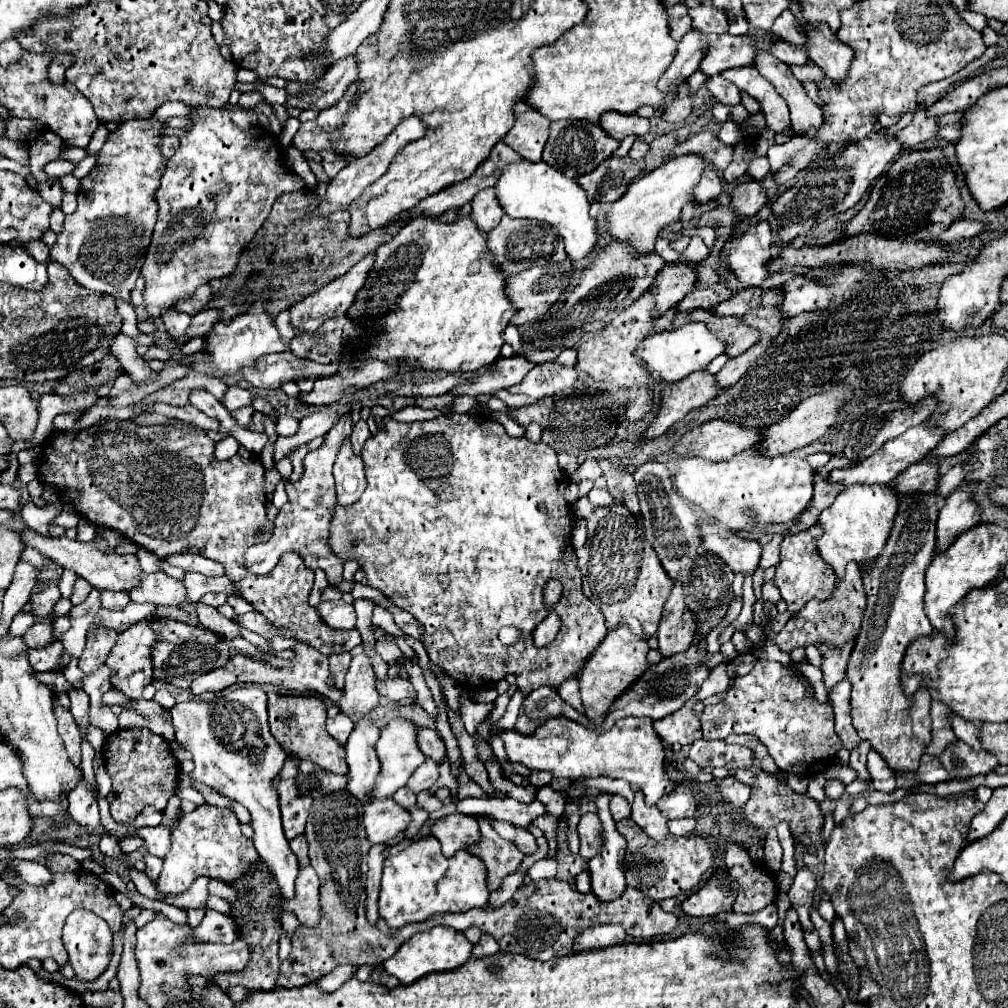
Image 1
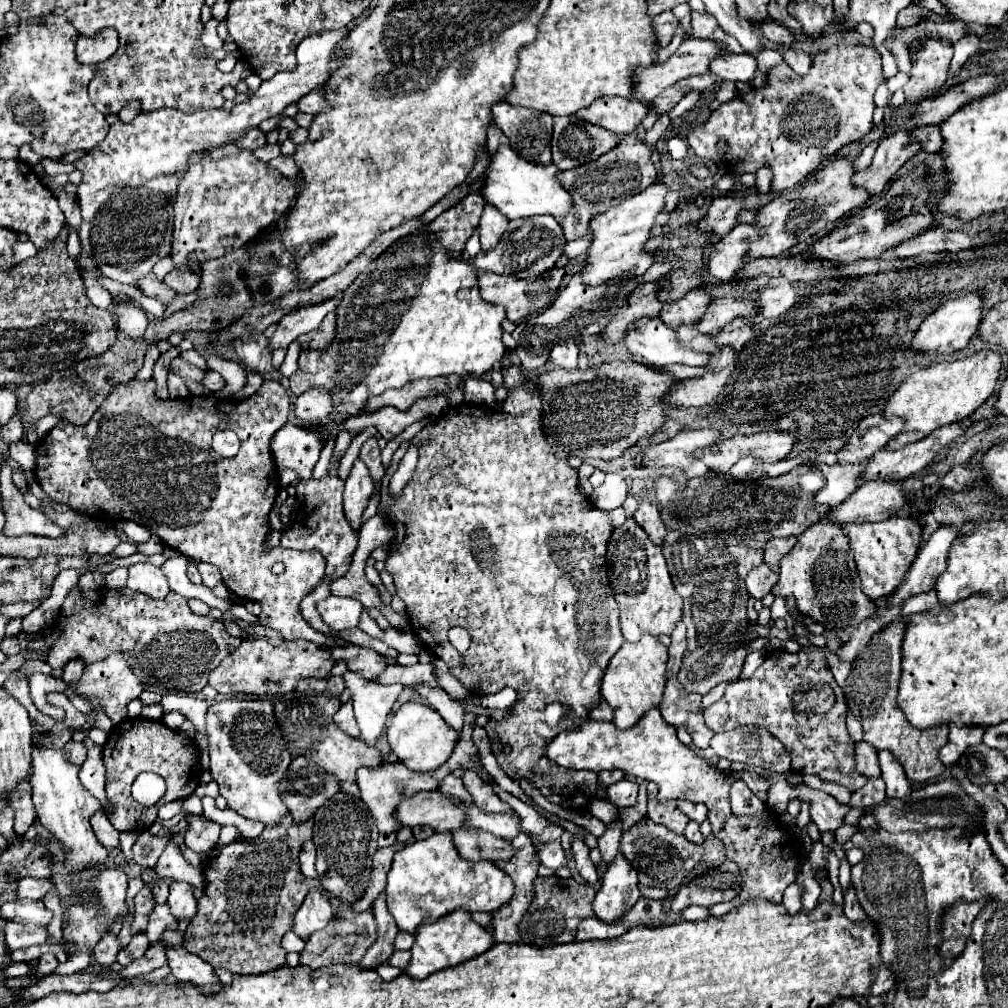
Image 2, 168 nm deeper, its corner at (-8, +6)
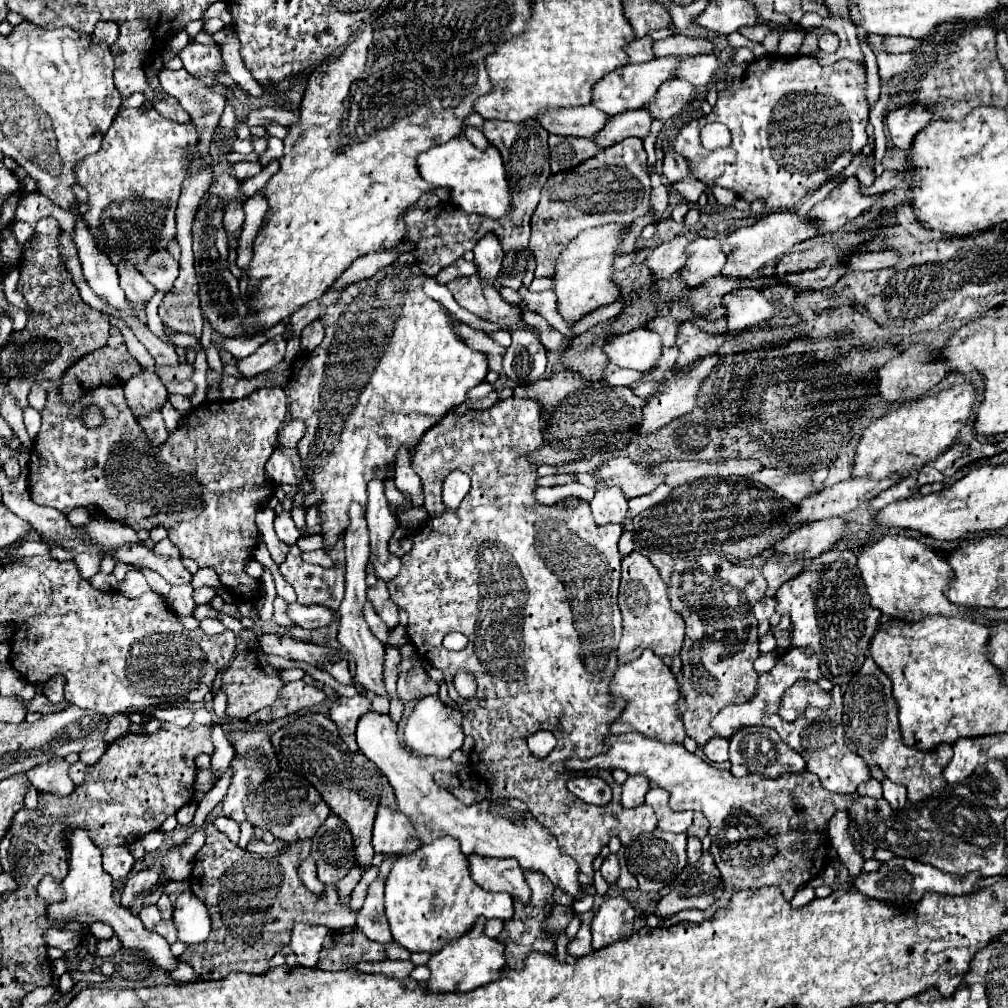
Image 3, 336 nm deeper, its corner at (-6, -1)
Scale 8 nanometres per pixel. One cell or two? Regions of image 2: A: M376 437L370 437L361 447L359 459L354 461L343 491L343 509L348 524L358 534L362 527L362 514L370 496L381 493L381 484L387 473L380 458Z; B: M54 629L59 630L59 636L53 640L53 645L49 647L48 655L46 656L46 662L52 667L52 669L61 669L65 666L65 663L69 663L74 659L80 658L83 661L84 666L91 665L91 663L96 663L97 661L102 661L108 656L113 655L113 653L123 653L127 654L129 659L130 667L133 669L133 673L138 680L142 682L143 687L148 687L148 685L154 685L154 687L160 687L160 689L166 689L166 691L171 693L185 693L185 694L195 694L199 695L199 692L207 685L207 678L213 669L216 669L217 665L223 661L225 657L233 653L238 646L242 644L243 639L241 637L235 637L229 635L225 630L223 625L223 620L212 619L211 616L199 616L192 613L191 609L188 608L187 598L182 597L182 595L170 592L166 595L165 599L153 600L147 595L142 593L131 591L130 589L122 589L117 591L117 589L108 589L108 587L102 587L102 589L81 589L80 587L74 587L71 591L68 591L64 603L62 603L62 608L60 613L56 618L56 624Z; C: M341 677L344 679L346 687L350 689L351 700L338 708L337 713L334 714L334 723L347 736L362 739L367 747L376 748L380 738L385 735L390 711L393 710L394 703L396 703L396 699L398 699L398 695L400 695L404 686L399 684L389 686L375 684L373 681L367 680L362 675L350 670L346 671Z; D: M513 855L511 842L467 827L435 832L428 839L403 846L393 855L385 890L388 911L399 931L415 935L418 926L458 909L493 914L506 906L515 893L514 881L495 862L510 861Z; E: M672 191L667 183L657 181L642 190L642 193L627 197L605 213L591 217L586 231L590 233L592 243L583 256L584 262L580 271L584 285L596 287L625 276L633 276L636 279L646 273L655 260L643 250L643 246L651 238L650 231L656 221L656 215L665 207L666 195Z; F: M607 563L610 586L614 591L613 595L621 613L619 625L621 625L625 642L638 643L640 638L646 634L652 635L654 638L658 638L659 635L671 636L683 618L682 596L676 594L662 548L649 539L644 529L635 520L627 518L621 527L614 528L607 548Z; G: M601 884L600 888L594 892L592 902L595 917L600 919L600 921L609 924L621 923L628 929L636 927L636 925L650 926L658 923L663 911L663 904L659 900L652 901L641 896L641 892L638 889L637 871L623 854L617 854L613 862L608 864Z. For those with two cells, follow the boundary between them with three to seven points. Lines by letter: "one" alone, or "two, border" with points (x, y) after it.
A: two, border (358, 459), (365, 464), (371, 476), (373, 493)
B: one
C: two, border (351, 700), (350, 703), (359, 737)
D: two, border (451, 831), (453, 845), (463, 858), (472, 861), (485, 859), (494, 862)
E: one
F: one
G: two, border (641, 896), (622, 916), (620, 922)

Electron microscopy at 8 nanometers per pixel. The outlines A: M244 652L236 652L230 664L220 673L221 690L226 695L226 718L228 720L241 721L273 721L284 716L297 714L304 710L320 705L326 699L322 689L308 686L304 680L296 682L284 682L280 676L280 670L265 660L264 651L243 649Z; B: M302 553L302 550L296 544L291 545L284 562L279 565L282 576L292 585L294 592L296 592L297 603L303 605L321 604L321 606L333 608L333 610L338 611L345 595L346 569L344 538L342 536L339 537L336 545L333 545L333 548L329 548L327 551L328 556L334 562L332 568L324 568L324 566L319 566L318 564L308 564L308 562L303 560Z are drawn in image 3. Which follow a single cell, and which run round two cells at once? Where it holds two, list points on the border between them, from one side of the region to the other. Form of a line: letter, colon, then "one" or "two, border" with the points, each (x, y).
A: two, border (286, 683), (279, 691), (279, 696), (272, 705), (252, 713), (247, 719)
B: one

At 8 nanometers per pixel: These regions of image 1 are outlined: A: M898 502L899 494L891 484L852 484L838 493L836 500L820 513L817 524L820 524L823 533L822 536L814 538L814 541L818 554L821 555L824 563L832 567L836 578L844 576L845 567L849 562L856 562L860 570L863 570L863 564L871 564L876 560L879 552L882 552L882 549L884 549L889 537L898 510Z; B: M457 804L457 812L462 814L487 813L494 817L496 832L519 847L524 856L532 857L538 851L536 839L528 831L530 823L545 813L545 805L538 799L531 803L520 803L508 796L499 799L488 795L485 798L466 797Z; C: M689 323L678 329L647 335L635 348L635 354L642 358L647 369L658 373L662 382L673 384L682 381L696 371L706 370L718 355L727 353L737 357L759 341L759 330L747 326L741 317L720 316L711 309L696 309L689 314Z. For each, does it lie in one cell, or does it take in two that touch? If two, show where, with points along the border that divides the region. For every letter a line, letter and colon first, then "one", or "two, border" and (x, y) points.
A: one
B: two, border (494, 820), (503, 819), (527, 830)
C: two, border (690, 321), (702, 321), (711, 328), (726, 344), (725, 352)

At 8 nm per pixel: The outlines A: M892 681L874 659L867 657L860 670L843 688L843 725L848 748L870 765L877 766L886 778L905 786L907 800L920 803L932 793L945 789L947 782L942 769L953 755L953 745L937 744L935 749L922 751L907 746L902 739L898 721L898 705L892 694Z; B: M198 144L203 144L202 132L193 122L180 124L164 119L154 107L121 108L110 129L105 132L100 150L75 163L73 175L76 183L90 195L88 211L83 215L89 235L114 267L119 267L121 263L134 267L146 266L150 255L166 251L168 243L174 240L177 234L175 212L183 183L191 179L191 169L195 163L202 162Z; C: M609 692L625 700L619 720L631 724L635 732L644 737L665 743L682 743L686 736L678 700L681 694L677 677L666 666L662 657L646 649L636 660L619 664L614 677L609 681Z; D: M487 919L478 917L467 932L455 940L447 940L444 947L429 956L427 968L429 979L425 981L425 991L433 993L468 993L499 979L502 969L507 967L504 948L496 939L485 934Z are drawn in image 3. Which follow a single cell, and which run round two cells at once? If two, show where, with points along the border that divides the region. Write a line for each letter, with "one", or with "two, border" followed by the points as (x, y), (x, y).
A: one
B: one
C: one
D: one

